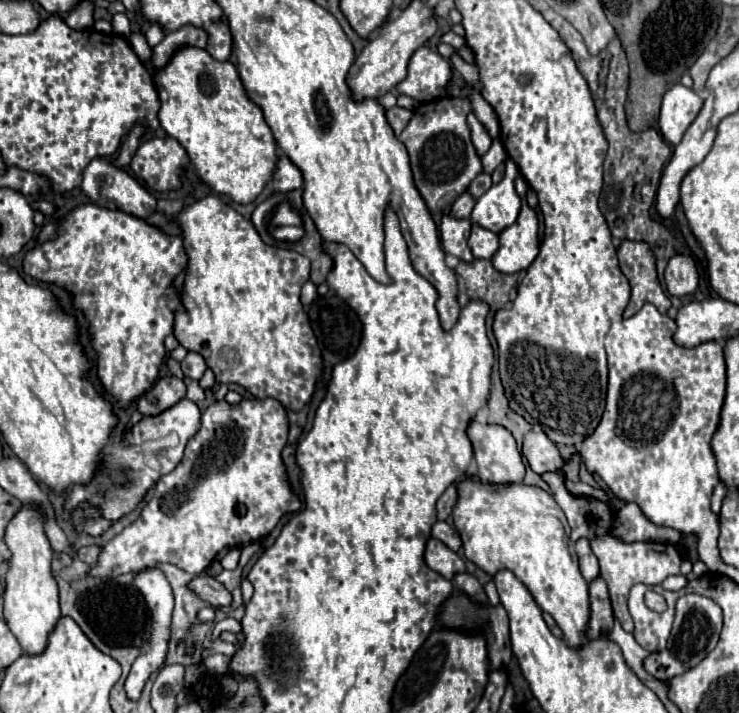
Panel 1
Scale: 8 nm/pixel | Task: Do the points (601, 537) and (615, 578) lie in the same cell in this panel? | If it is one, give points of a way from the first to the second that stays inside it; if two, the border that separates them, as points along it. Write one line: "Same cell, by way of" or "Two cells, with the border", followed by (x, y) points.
Same cell, by way of (611, 567)

